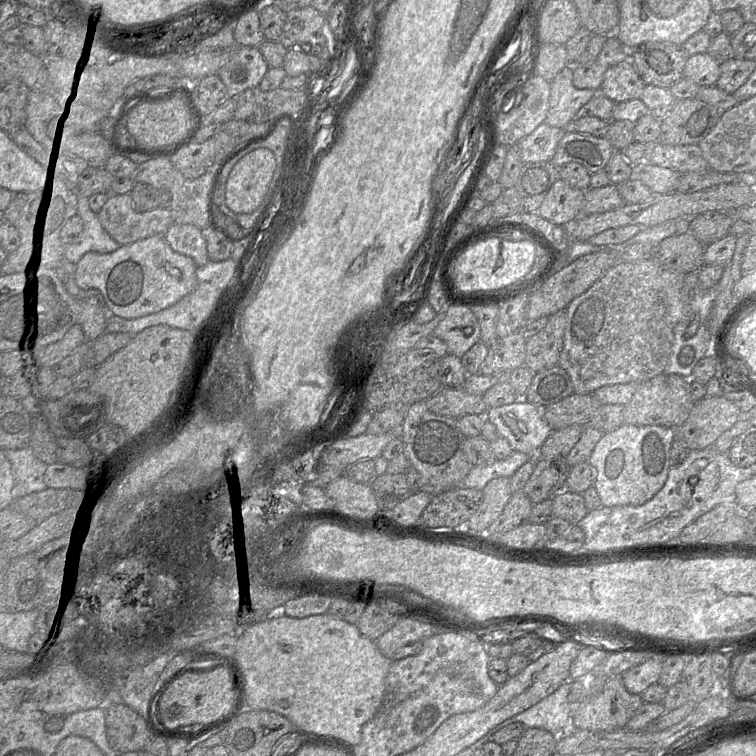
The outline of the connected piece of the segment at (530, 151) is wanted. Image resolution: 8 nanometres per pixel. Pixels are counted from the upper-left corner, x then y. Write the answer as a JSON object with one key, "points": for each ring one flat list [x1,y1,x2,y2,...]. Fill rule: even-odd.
{"points":[[546,123,518,142,524,163,551,161,566,129,558,129]]}

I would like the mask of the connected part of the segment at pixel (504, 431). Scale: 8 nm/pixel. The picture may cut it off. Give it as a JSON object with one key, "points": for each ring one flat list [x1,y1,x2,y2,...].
{"points":[[524,398,508,405,488,408,484,417,497,427,500,436,508,440,514,451,527,455,537,455,552,432,543,417,543,409]]}

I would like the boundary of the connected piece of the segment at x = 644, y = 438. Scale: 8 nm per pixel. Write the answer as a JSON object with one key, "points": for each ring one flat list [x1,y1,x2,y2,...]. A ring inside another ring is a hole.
{"points":[[623,424,604,433,588,463,596,470,593,484,603,507,638,506,649,501,665,484,671,467,671,445,676,430,661,425]]}

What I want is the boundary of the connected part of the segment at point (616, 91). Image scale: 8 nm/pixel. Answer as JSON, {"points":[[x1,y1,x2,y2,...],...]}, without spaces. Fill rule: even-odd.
{"points":[[624,60,607,70,598,92,614,103,620,103,640,99,644,87,632,62]]}

